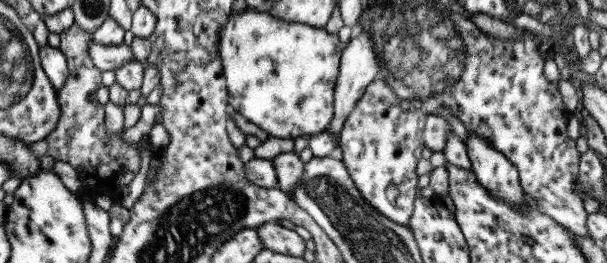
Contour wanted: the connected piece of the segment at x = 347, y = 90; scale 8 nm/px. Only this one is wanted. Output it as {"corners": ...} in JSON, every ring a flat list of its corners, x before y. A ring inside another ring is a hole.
{"corners":[[367,27,356,28,352,38,346,43,342,49,338,74,333,88,333,115,326,129,329,134,333,136,339,136,344,121,348,118,348,113,356,104,356,99,361,97,361,94,365,91,369,82,376,79,378,75,378,63,372,50,372,39,370,39,370,31]]}

